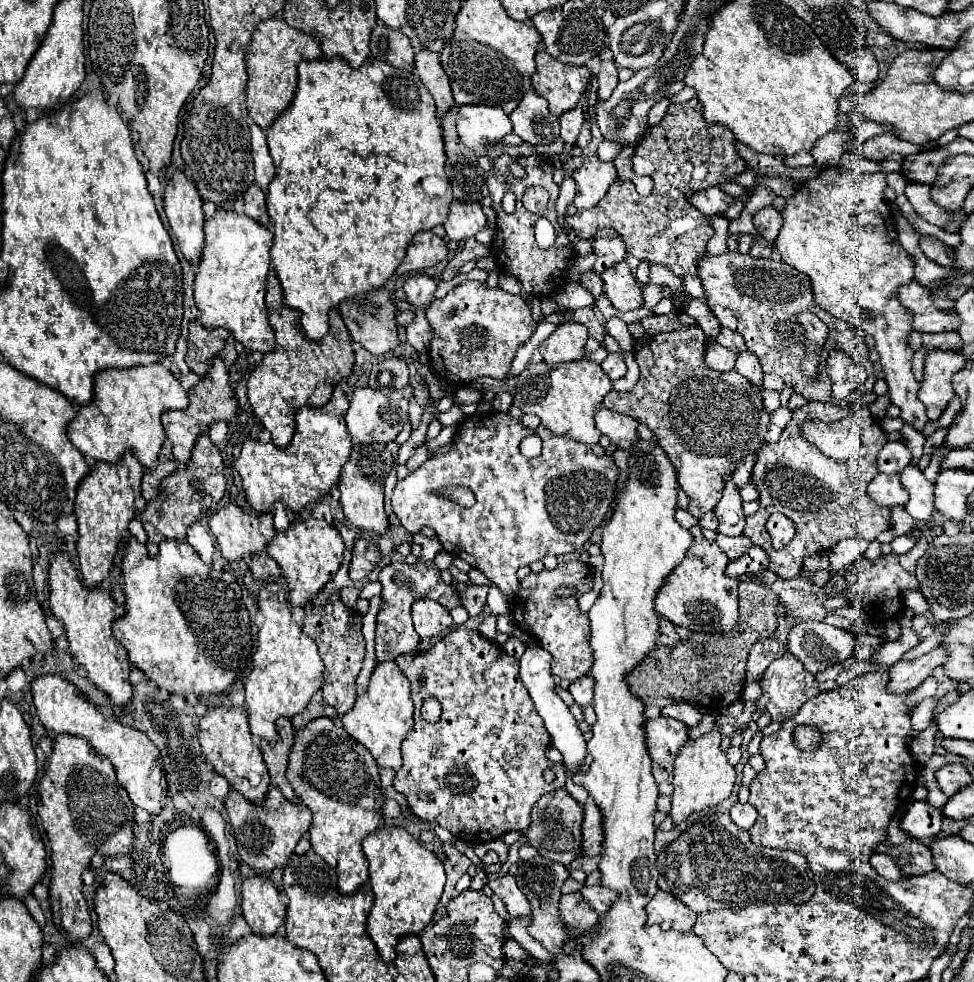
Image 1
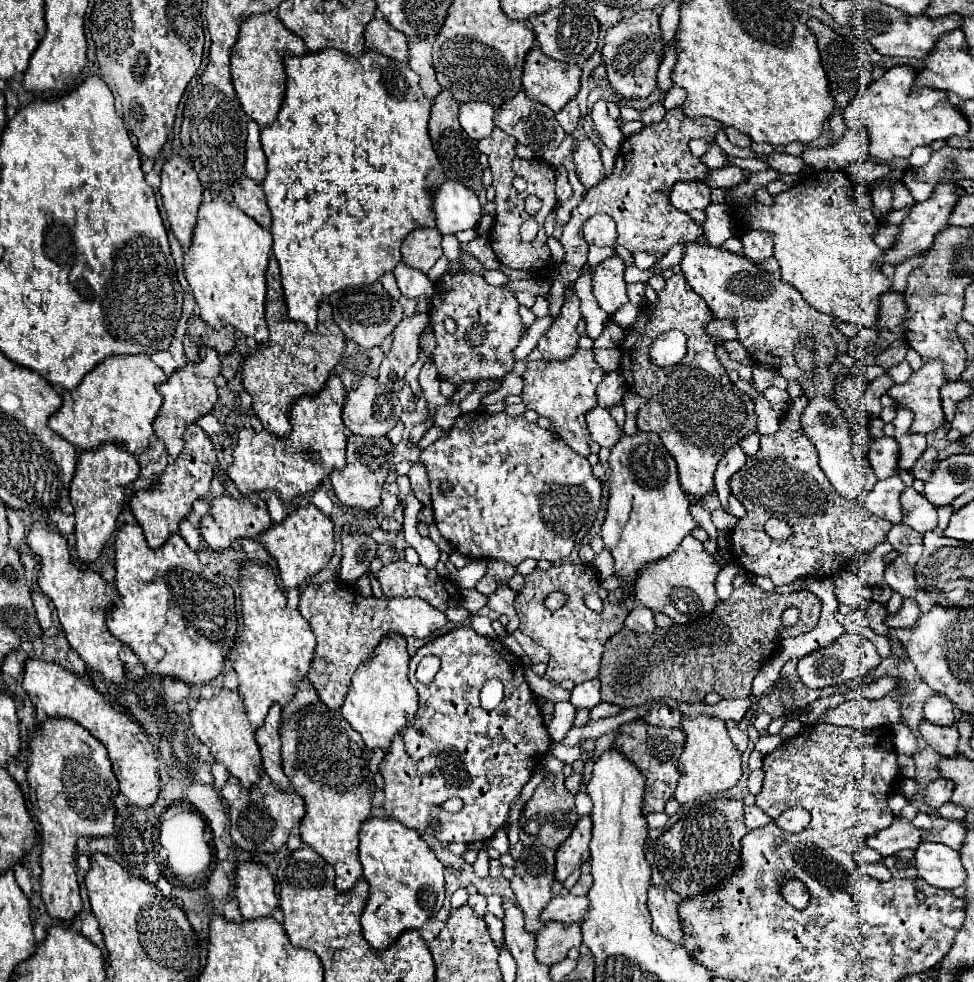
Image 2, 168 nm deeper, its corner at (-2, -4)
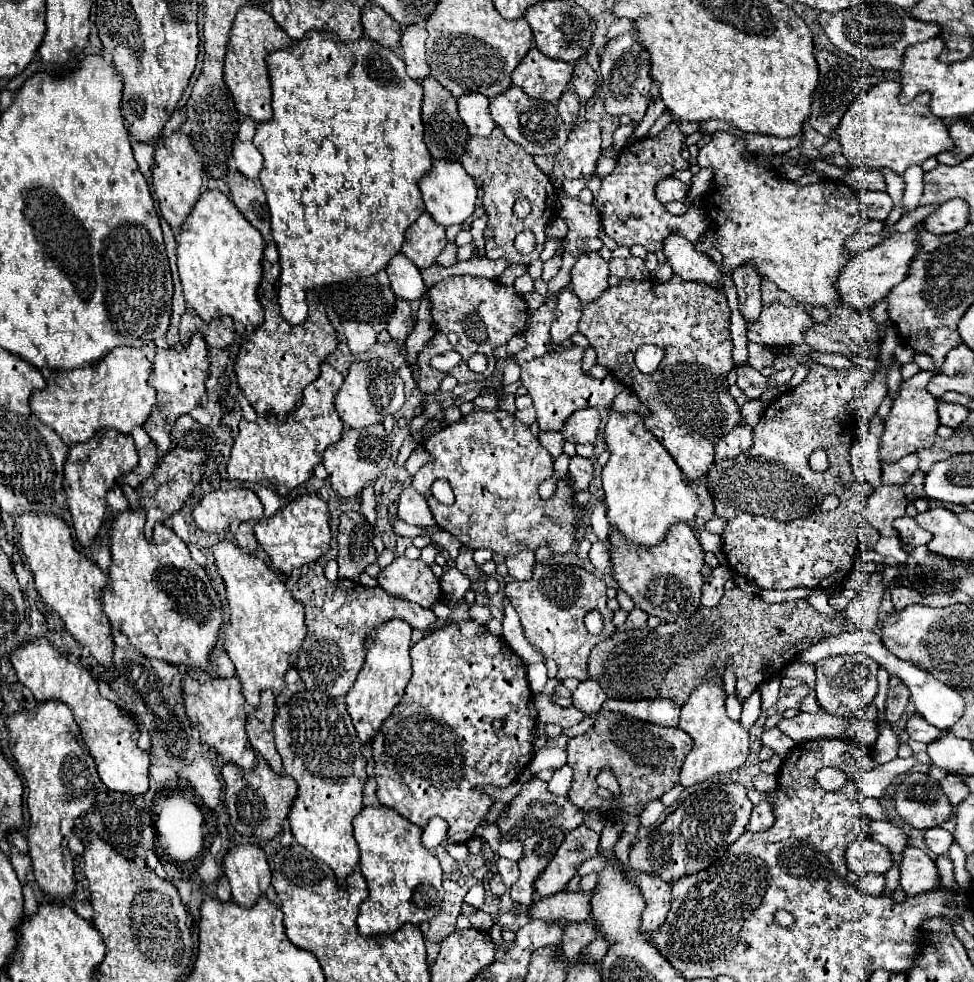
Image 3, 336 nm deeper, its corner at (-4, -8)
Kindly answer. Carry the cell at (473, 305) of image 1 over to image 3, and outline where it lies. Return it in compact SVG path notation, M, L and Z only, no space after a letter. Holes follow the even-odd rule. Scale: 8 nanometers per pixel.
M454 275L454 277L446 277L440 283L432 285L428 291L428 299L430 299L430 313L436 325L436 333L434 337L424 345L424 349L418 353L416 357L416 367L410 367L412 371L412 379L416 383L416 387L424 393L436 393L438 385L442 383L442 379L446 375L452 375L458 379L458 383L470 383L470 381L484 381L490 379L494 369L496 369L496 359L492 355L494 347L506 345L514 335L524 331L526 319L528 319L528 305L522 299L522 295L518 295L514 291L514 287L504 287L498 281L492 279L484 279L484 277L474 277L474 275ZM448 333L456 333L458 335L458 343L452 347L456 353L462 355L462 361L450 369L448 373L442 371L434 371L430 367L430 359L448 351L450 343L448 343ZM474 353L482 353L488 359L488 367L484 373L472 373L466 365L466 361L474 355Z

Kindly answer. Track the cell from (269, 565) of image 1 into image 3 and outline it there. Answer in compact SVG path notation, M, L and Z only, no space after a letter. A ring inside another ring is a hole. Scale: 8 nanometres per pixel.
M240 523L240 527L236 529L234 537L236 537L236 543L242 549L248 549L248 551L256 551L258 549L258 543L256 543L256 537L252 533L252 525L250 523Z

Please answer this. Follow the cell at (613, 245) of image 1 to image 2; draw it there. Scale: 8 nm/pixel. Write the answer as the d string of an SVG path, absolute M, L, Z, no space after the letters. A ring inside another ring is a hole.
M598 213L594 217L590 217L584 227L582 233L586 237L588 245L596 245L596 247L616 247L618 241L618 233L616 233L616 223L610 215Z

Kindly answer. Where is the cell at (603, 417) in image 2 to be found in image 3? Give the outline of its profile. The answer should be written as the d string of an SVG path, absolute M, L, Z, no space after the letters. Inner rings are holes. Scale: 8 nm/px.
M582 409L566 419L566 425L560 433L566 441L572 443L594 443L598 437L598 425L600 413L596 409Z

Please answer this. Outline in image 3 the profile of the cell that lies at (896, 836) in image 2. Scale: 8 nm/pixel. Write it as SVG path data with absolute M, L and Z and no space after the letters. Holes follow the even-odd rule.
M870 839L850 843L844 857L846 857L848 869L858 873L860 877L868 875L868 873L884 875L892 867L890 849L880 843L870 841Z

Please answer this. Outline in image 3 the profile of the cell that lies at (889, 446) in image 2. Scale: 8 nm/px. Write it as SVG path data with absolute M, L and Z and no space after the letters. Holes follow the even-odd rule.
M864 433L850 449L850 465L856 481L862 481L870 487L882 485L882 465L878 457L878 437Z

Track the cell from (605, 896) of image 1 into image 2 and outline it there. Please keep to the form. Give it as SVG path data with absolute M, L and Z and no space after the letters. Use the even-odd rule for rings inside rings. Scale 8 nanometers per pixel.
M566 895L566 897L554 897L548 903L548 909L544 909L544 921L564 921L564 923L574 923L582 921L588 915L588 897L576 897L576 895Z

